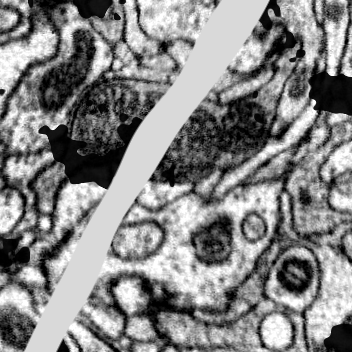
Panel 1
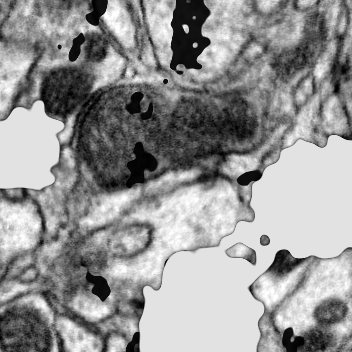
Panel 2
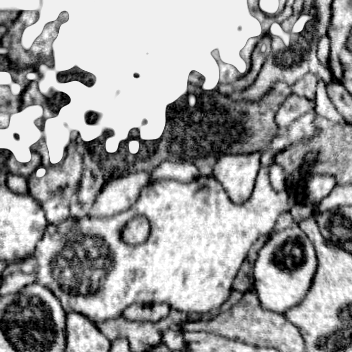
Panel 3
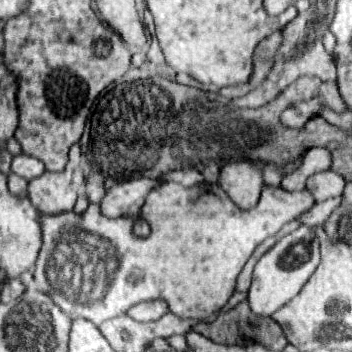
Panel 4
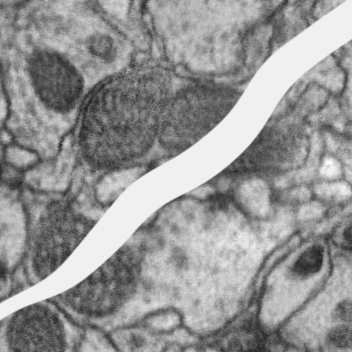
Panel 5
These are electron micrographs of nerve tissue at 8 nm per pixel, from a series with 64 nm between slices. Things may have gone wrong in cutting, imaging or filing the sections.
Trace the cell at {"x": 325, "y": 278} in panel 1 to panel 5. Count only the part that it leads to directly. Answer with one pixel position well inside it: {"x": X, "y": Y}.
{"x": 347, "y": 317}

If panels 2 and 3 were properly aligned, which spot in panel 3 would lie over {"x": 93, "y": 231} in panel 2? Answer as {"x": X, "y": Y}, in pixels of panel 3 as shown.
{"x": 96, "y": 222}

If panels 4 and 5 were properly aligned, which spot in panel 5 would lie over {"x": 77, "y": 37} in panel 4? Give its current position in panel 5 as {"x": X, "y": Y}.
{"x": 69, "y": 28}

